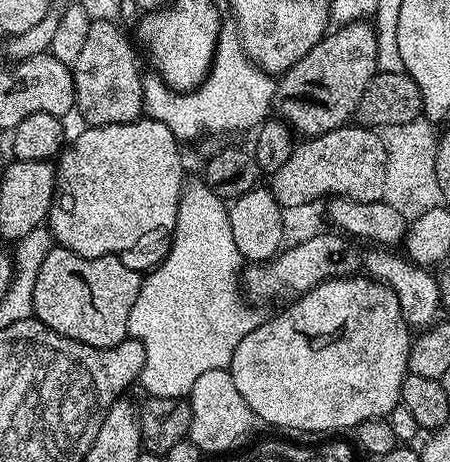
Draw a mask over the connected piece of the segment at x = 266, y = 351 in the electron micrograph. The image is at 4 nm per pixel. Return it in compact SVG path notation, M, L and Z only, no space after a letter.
M350 275L348 277L331 277L328 281L321 281L315 287L311 287L307 292L301 294L300 297L290 300L284 306L282 313L277 313L273 318L262 320L259 327L255 327L255 331L251 331L251 335L247 335L247 339L243 339L243 343L239 343L239 347L235 347L235 355L231 355L231 363L229 364L229 374L231 379L235 379L235 388L238 389L239 395L243 395L243 399L247 399L247 407L253 412L254 418L258 422L266 421L269 425L274 425L277 429L298 429L301 433L329 433L325 435L333 435L336 429L345 429L352 431L356 425L363 423L367 419L375 419L376 417L385 419L396 405L401 404L401 388L403 387L403 379L409 373L409 346L411 344L411 326L403 319L403 311L399 311L399 299L395 299L395 291L391 291L391 287L387 287L383 283L373 280L368 275Z

